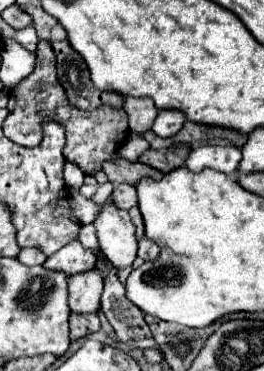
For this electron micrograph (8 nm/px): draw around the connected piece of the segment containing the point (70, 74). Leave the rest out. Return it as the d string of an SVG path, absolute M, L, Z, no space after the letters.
M68 40L62 42L52 42L54 54L56 54L56 68L58 68L58 80L62 88L66 90L66 96L72 106L84 108L84 110L94 110L98 106L112 106L112 108L122 108L124 98L114 94L114 92L100 92L94 88L90 80L88 68L78 70L78 52L70 48Z

